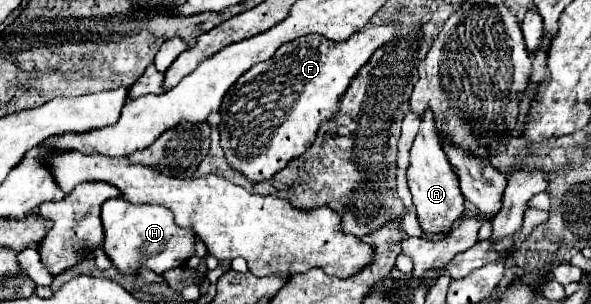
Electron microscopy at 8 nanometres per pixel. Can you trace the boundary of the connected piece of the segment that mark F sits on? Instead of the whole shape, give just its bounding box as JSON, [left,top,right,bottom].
[218,25,396,183]

